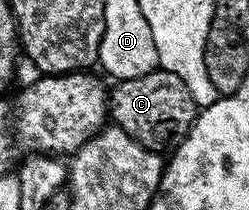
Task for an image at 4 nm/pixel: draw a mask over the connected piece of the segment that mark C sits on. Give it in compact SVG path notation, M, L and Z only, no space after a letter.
M163 68L150 71L144 77L118 80L108 94L108 114L123 132L129 133L139 144L160 153L172 150L182 143L191 131L199 108L185 81Z

